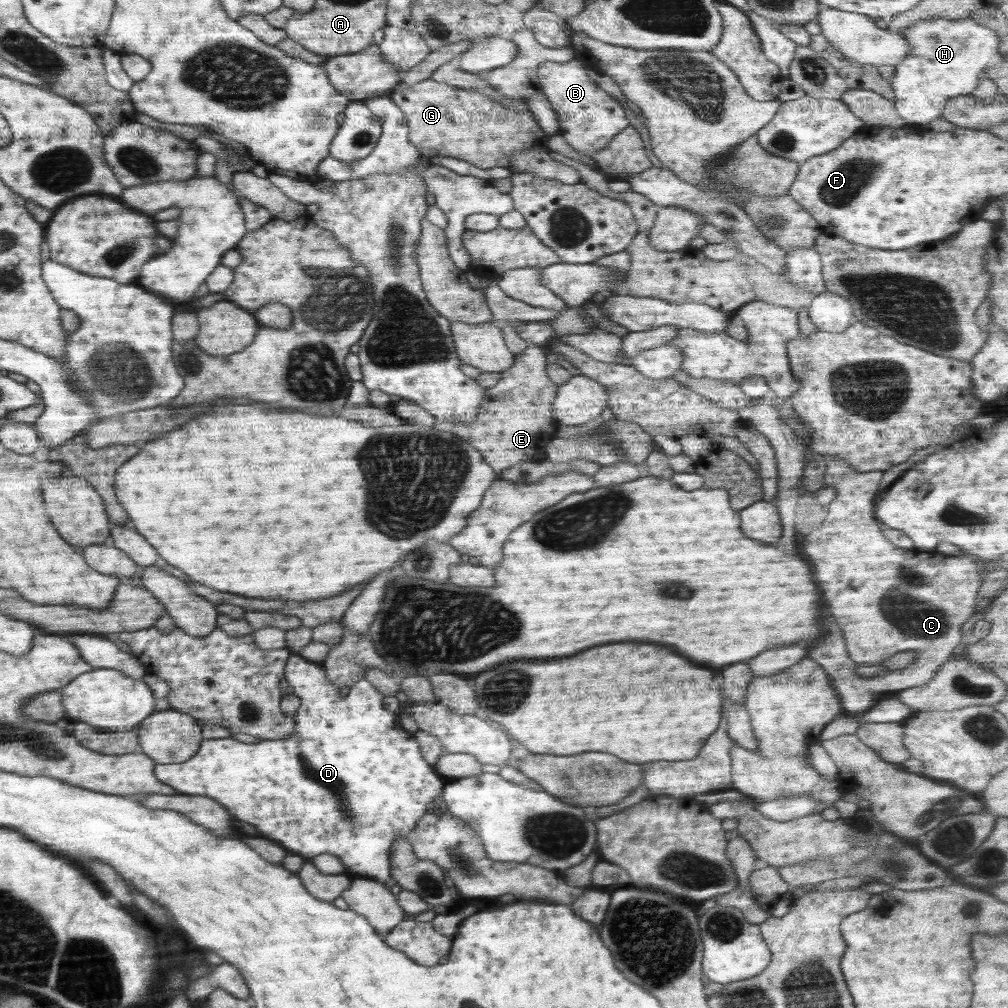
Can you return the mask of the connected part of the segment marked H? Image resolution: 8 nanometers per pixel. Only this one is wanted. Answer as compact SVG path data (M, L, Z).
M930 17L900 31L912 46L904 61L895 66L891 86L894 90L894 108L908 126L926 127L942 116L948 98L970 95L983 78L982 72L994 56L998 56L998 36L986 26L974 24L972 18L948 20Z

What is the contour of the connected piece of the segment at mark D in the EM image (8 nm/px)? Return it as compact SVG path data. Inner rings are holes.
M293 653L288 660L286 660L286 666L284 666L284 678L286 679L286 682L292 687L292 692L295 696L298 696L301 701L301 706L298 708L298 711L295 713L295 724L297 726L295 727L294 734L290 736L290 738L286 738L286 740L262 740L258 743L244 743L240 742L236 739L230 738L222 738L222 739L204 739L202 740L201 748L199 749L199 752L196 752L192 758L190 758L186 762L177 763L177 764L157 764L154 766L154 775L158 777L159 781L162 781L166 784L169 784L170 786L174 787L176 791L178 791L181 794L184 795L194 795L194 796L208 796L208 798L212 798L212 800L216 800L216 802L220 802L224 808L227 808L228 812L232 814L232 818L235 820L238 820L240 822L245 822L246 824L250 824L250 826L254 826L260 834L263 834L263 836L270 836L272 840L278 840L280 844L284 844L284 848L288 852L298 852L298 854L302 854L302 856L318 856L322 854L330 854L337 856L340 859L340 862L343 864L344 867L346 867L346 870L350 875L360 875L360 876L367 876L370 879L375 879L378 882L385 883L387 881L390 881L392 878L392 874L390 874L390 847L392 847L392 843L396 841L396 839L402 839L402 837L411 838L412 836L412 829L413 827L421 820L422 816L427 814L427 809L431 806L432 801L438 797L445 784L445 779L441 777L438 772L434 769L434 765L428 764L426 760L422 757L420 748L418 747L418 742L416 738L414 738L413 734L408 732L408 730L402 728L400 720L398 718L398 715L394 712L389 712L388 710L385 710L382 704L383 695L378 692L378 689L376 689L368 679L360 679L356 684L354 684L354 687L351 687L350 690L348 690L348 695L346 698L342 698L340 696L340 689L338 689L336 686L333 686L332 684L328 683L328 680L326 680L326 670L322 663L316 663L316 662L310 662L310 660L306 660L306 658L302 658L298 653Z

